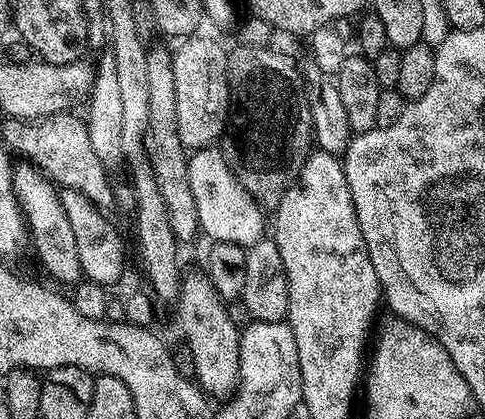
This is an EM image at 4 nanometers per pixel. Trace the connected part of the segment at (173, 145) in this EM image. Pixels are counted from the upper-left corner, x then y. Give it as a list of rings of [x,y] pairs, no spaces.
[[[147,46],[147,71],[149,79],[149,124],[145,128],[145,152],[157,176],[157,188],[165,199],[169,212],[169,224],[180,243],[191,242],[200,237],[197,208],[193,204],[193,188],[189,188],[187,175],[188,151],[177,136],[177,88],[173,88],[173,50],[167,46]]]

